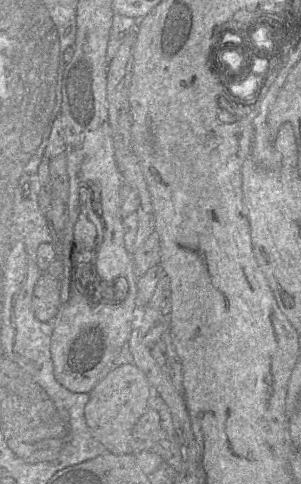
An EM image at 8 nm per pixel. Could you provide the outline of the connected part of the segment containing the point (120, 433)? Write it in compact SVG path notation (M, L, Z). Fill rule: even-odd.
M129 363L115 367L90 393L90 401L85 408L85 420L93 437L109 453L132 454L132 431L149 409L151 389L146 375L136 365Z

